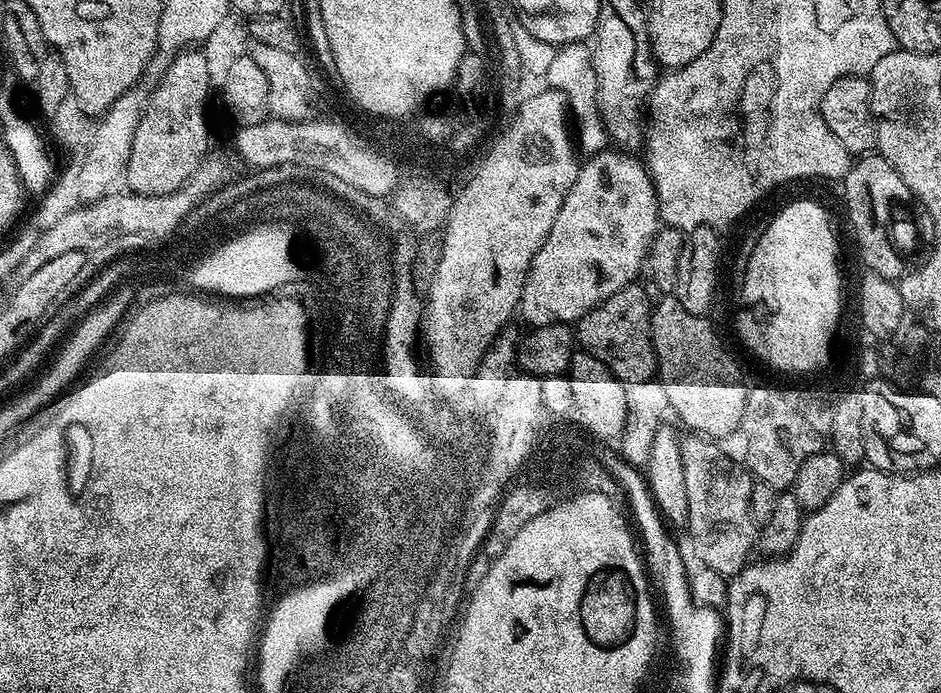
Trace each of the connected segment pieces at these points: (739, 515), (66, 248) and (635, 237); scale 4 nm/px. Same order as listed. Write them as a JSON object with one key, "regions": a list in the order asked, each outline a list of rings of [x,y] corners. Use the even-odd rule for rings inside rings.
{"regions":[[[[688,434],[680,441],[681,465],[684,468],[686,506],[688,507],[688,519],[686,529],[688,536],[692,539],[691,555],[697,556],[710,570],[718,570],[725,578],[737,576],[749,563],[748,556],[758,544],[758,525],[750,514],[750,494],[754,477],[743,463],[731,460],[716,442],[709,442],[704,438],[697,438]]],[[[175,191],[168,195],[142,195],[131,192],[110,192],[96,202],[83,205],[59,218],[35,215],[35,223],[42,232],[34,242],[34,248],[24,256],[23,269],[26,274],[38,270],[45,262],[61,254],[83,252],[91,254],[120,236],[140,236],[146,246],[158,246],[166,238],[177,233],[179,226],[197,205],[198,198],[180,198]]],[[[624,150],[610,151],[593,151],[588,156],[589,160],[579,165],[576,181],[562,202],[562,210],[558,210],[558,218],[554,218],[554,226],[550,226],[546,242],[542,242],[538,254],[534,254],[528,266],[518,316],[532,328],[578,322],[591,308],[597,308],[606,298],[633,283],[645,267],[658,229],[656,187],[652,185],[652,175],[641,161],[639,164]]]]}

